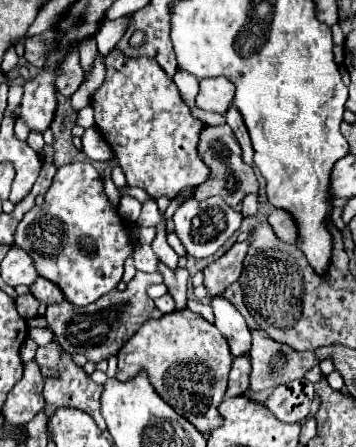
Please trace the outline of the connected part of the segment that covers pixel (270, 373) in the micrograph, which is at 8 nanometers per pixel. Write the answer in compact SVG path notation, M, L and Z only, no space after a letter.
M238 282L230 284L226 290L224 290L224 296L238 308L242 310L242 316L246 318L248 322L248 328L252 332L252 348L250 348L250 360L252 360L252 374L250 374L250 390L252 392L260 392L260 390L266 390L266 388L276 388L280 384L288 384L296 378L304 378L304 374L318 366L318 360L314 358L314 352L298 352L286 344L280 344L280 342L274 342L274 338L270 338L264 330L260 330L260 326L254 322L254 318L250 318L250 312L248 308L244 306L244 298L242 298L242 286Z

